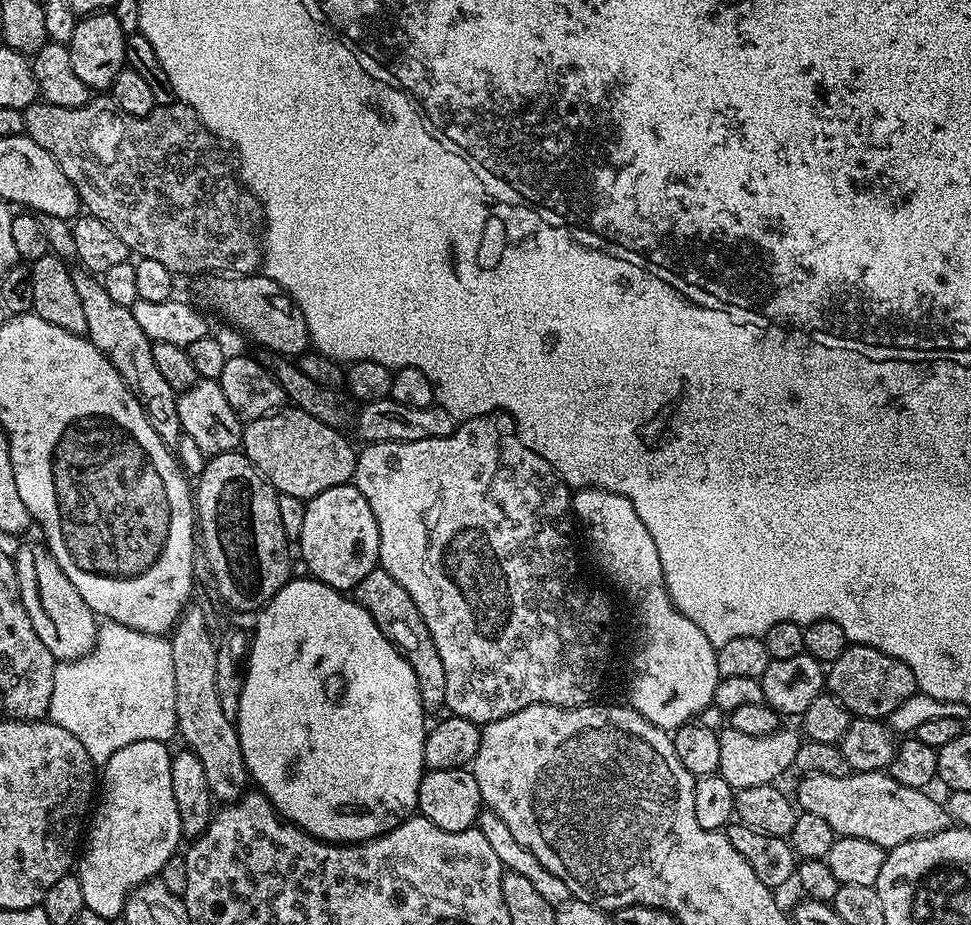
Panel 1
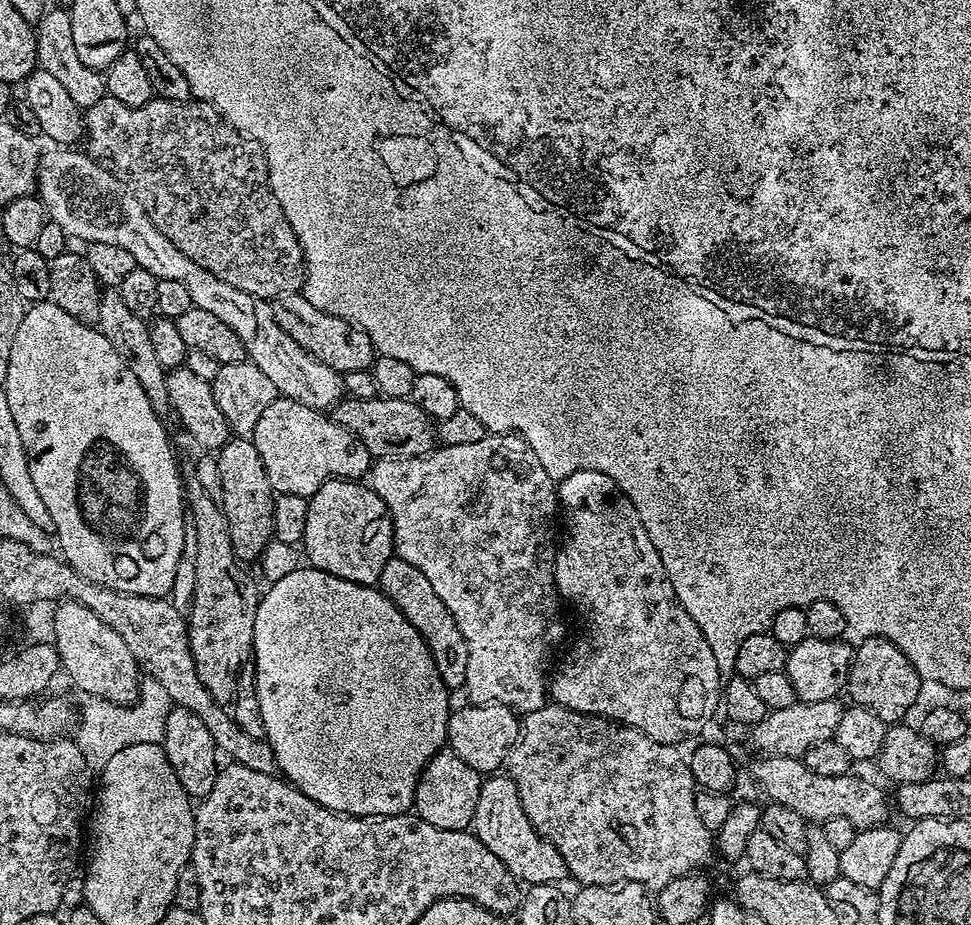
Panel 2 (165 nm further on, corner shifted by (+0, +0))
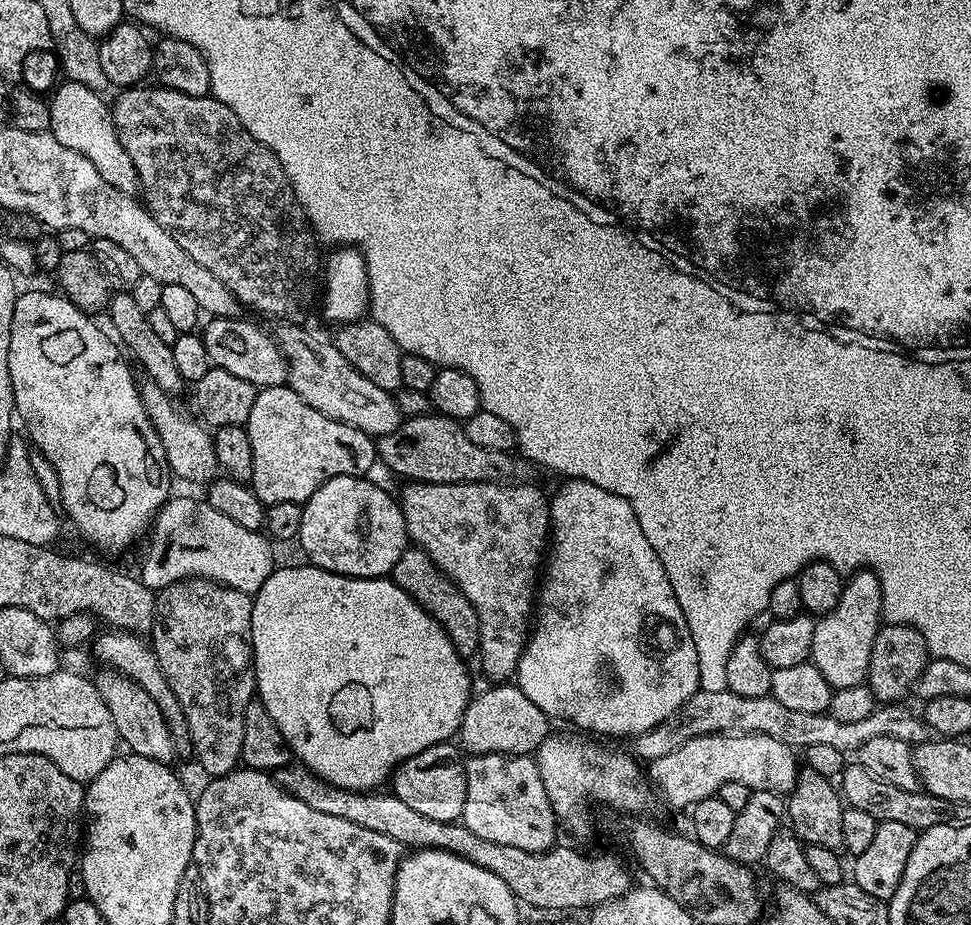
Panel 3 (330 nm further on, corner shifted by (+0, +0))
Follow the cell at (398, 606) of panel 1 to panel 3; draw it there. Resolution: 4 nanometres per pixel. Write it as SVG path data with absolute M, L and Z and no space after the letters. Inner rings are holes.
M415 546L404 549L402 558L394 562L390 573L393 584L397 584L404 593L412 596L446 630L450 642L458 655L471 658L475 657L480 650L480 627L478 626L478 612L474 606L470 606L470 598L458 590L458 586L447 574L437 566L424 551Z

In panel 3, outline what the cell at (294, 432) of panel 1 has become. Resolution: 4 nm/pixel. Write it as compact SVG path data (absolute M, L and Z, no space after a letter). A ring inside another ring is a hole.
M279 384L273 388L259 389L246 427L252 455L250 487L265 506L274 502L294 502L303 505L314 494L314 490L318 490L318 486L322 486L330 478L367 477L368 471L378 464L376 440L373 437L362 430L354 430L354 426L346 426L334 418L326 418L326 414L314 410L314 406L302 402L302 398L298 398L298 394L290 386Z

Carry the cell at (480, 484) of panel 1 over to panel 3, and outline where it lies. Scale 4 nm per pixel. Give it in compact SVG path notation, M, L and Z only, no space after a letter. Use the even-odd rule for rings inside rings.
M419 482L409 483L409 488L404 492L402 507L404 509L404 521L408 527L409 541L415 547L420 548L433 560L433 562L444 571L448 577L455 582L458 590L470 598L470 606L478 612L478 626L480 627L480 650L478 661L480 668L489 676L489 681L504 682L515 673L516 663L524 653L525 643L530 635L530 621L534 616L534 597L538 592L538 573L542 568L542 561L546 556L546 549L550 544L550 500L540 488L535 488L532 482L501 482L491 484L490 482L462 482L461 484L421 484Z

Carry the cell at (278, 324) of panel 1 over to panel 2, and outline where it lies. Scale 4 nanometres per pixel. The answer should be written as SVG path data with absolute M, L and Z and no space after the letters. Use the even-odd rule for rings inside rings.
M300 292L278 294L271 300L270 307L274 322L278 322L278 326L282 326L282 330L286 330L286 334L290 334L306 354L322 362L322 366L330 366L330 370L341 374L371 369L374 349L361 328L334 314L326 314L326 310L318 310L318 306L310 306Z

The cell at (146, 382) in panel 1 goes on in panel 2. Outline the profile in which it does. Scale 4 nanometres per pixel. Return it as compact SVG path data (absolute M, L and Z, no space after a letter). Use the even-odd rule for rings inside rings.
M195 474L183 477L186 516L190 521L197 554L195 555L195 585L191 607L186 612L188 648L202 686L224 706L236 695L236 679L242 675L244 659L253 655L254 618L258 591L244 577L241 561L236 559L224 524L224 514L217 499L205 491Z

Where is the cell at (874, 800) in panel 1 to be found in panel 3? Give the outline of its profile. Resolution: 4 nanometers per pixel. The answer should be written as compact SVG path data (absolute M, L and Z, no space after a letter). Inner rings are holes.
M715 732L709 736L690 738L666 758L651 761L646 776L672 808L691 809L692 805L717 795L726 782L742 782L757 792L791 793L798 779L798 756L788 745L766 734L733 736Z

